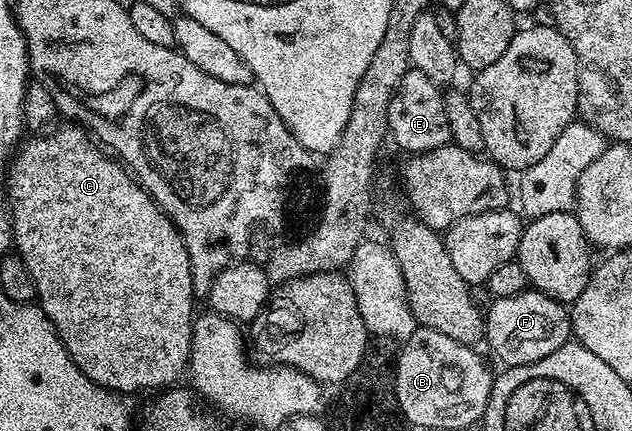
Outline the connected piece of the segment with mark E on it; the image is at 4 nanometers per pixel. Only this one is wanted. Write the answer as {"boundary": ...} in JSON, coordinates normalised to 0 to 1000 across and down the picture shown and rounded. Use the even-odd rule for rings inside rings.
{"boundary":[[[649,155],[638,174],[616,251],[616,318],[641,360],[688,350],[688,341],[712,334],[710,278],[699,200],[685,190],[669,165]]]}

